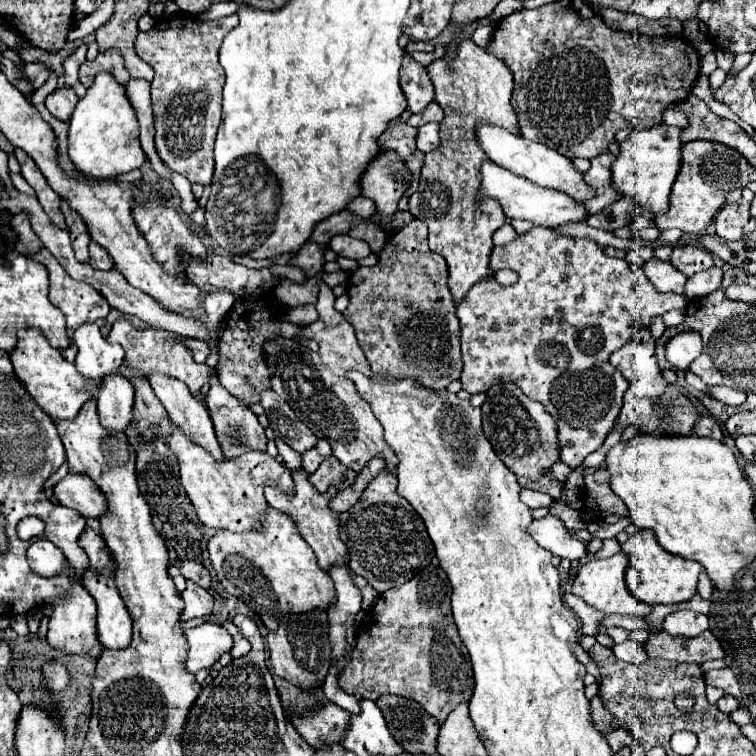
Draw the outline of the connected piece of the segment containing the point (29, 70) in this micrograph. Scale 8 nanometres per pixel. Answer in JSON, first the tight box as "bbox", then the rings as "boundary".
{"bbox":[23,62,49,90],"boundary":[[[39,62],[25,64],[23,72],[25,72],[25,76],[27,76],[27,80],[29,80],[29,84],[31,84],[33,90],[37,90],[39,86],[45,84],[45,80],[47,80],[47,70],[49,70],[49,68],[47,68],[45,64],[39,64]]]}

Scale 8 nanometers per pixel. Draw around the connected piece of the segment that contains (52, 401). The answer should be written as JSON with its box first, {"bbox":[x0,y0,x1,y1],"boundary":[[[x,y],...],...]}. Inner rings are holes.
{"bbox":[9,330,99,420],"boundary":[[[23,330],[21,338],[15,346],[15,350],[9,354],[17,378],[25,384],[27,392],[35,398],[35,402],[41,406],[41,410],[51,420],[63,420],[63,418],[75,418],[81,410],[81,406],[95,396],[99,390],[99,384],[81,376],[73,362],[67,362],[57,348],[53,348],[47,338],[39,330]]]}

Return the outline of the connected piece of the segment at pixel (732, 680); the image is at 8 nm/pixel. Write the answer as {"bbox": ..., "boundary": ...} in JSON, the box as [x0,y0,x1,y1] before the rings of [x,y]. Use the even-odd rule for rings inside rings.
{"bbox":[705,668,743,706],"boundary":[[[723,668],[723,670],[709,670],[705,672],[705,682],[711,686],[717,686],[721,690],[725,690],[727,694],[735,696],[739,700],[739,704],[743,706],[743,698],[741,698],[741,690],[739,690],[739,680],[737,676],[731,672],[731,668]]]}

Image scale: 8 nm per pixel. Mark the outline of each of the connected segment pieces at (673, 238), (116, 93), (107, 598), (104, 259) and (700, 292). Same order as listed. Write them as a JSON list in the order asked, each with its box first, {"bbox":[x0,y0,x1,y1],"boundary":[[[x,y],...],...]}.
[{"bbox":[653,229,683,244],"boundary":[[[667,229],[661,232],[659,238],[653,242],[653,244],[672,244],[678,242],[683,235],[679,229]]]},{"bbox":[67,74,145,178],"boundary":[[[97,74],[87,96],[77,102],[69,120],[67,146],[73,166],[89,178],[111,178],[145,162],[145,152],[137,138],[137,118],[125,98],[123,84],[115,82],[111,74]]]},{"bbox":[79,528,131,648],"boundary":[[[87,528],[81,538],[79,538],[81,548],[87,552],[89,556],[89,566],[81,576],[81,584],[85,586],[85,590],[93,596],[93,600],[97,602],[97,640],[105,646],[105,648],[125,648],[131,642],[131,616],[127,612],[127,606],[123,602],[123,598],[119,596],[119,590],[115,586],[115,566],[113,566],[113,558],[105,546],[105,540],[101,538],[99,532],[95,532],[93,528]]]},{"bbox":[89,242,113,270],"boundary":[[[91,242],[89,244],[89,256],[91,256],[89,258],[89,264],[95,266],[97,270],[111,270],[113,268],[113,260],[111,260],[109,252],[101,244]]]},{"bbox":[685,268,723,298],"boundary":[[[709,268],[705,272],[697,272],[693,274],[687,284],[685,284],[685,296],[689,298],[701,298],[701,296],[707,296],[711,294],[713,290],[719,288],[721,284],[721,278],[723,278],[723,270],[721,268]]]}]

